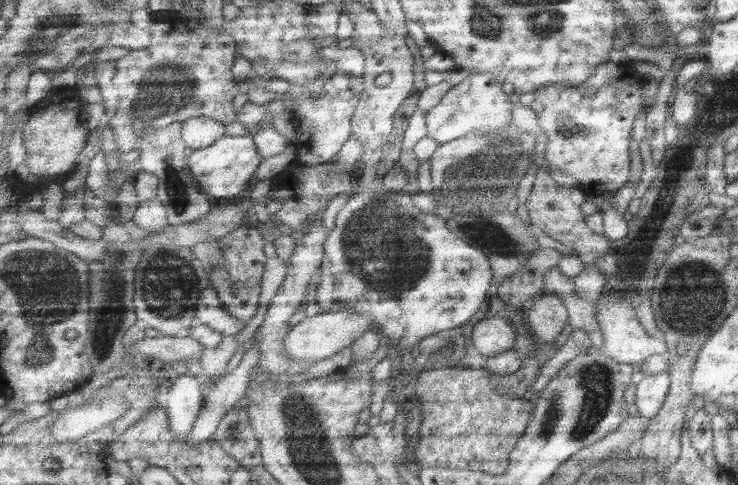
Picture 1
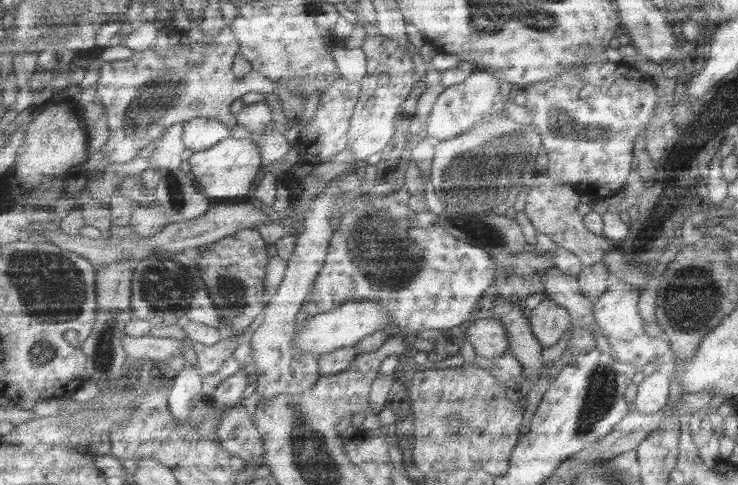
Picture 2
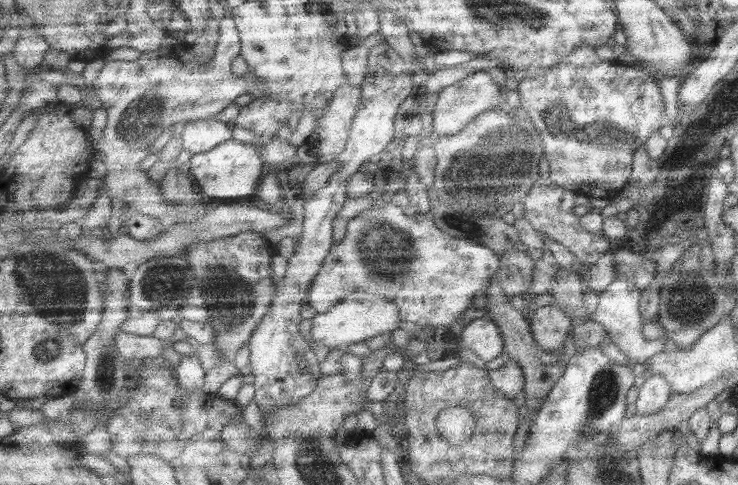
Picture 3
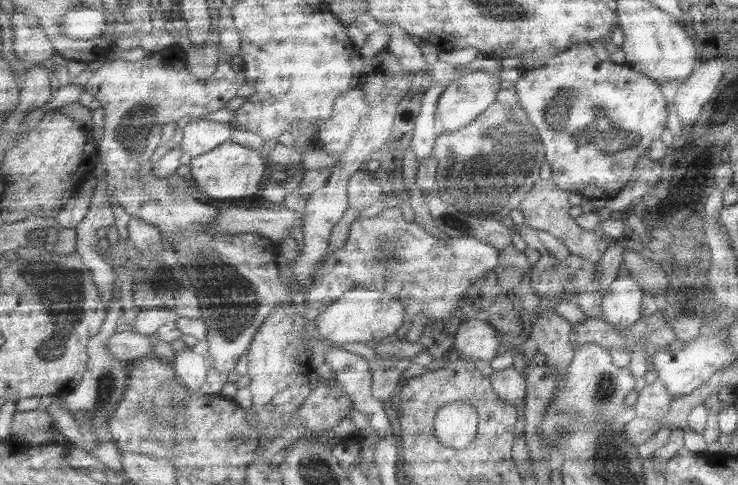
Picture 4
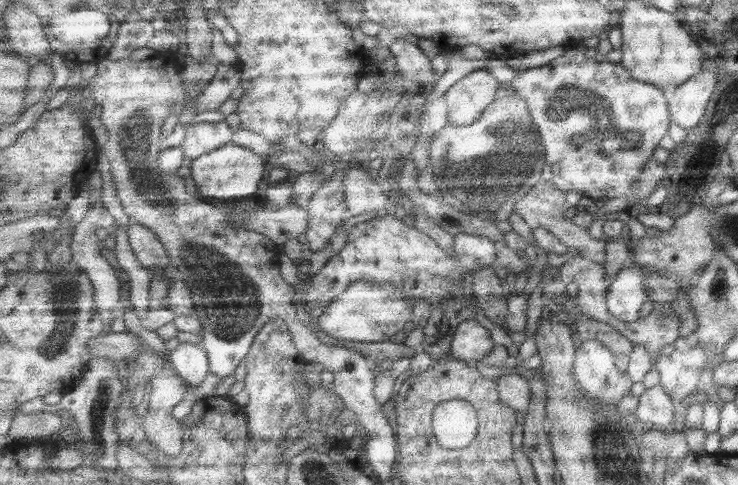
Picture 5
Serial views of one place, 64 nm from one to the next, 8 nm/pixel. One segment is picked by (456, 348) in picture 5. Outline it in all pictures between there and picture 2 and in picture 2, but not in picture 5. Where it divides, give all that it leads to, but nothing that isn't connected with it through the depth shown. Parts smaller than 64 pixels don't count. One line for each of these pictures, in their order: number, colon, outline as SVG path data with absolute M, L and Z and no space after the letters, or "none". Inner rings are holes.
2: M495 316L475 322L467 332L467 340L473 344L475 354L487 360L495 360L507 354L511 348L507 326L501 318L495 318Z
3: M491 318L471 322L461 338L461 346L471 348L483 362L491 362L505 354L505 338L499 324Z
4: M475 318L461 326L455 342L455 358L491 362L501 354L499 330L485 318Z

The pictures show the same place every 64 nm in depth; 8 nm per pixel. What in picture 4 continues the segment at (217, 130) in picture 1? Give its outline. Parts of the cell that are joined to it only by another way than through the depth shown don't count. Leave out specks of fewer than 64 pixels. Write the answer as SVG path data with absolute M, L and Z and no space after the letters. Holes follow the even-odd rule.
M213 120L189 122L183 130L183 152L195 160L211 150L217 150L221 144L231 142L231 132L231 124L221 124Z

